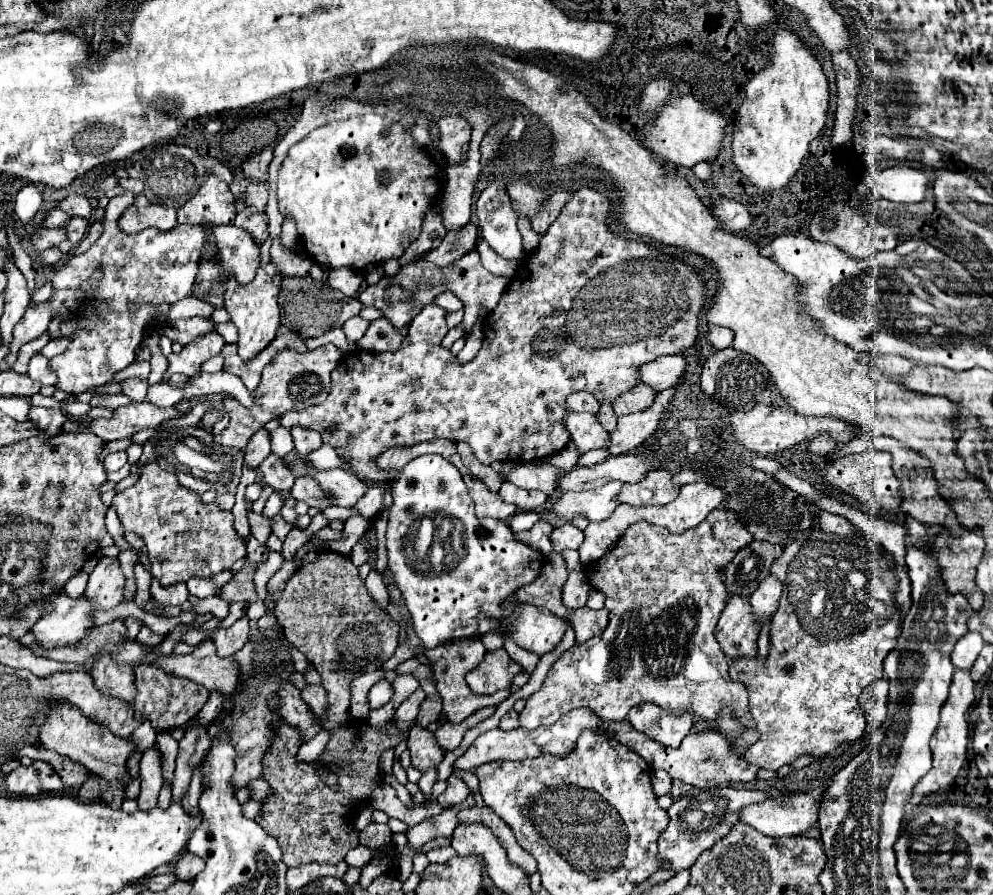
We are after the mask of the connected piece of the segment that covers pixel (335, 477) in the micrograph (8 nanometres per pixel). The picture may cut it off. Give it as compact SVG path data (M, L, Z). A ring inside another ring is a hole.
M328 469L316 471L316 483L330 499L332 505L338 507L354 507L356 501L366 493L366 483L354 477L354 473L346 469Z

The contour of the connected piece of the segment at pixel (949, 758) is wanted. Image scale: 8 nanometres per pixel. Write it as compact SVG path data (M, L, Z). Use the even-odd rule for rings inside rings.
M956 671L952 685L950 685L950 695L946 699L946 703L942 705L942 713L940 713L940 723L930 739L930 749L932 749L932 769L916 783L912 797L908 799L908 803L904 805L904 815L910 815L912 807L918 805L926 795L946 789L948 785L954 783L958 771L962 769L962 765L966 763L966 745L968 745L968 719L966 713L974 703L974 683L970 679L970 671Z

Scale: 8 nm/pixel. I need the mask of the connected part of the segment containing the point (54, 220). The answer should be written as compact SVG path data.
M50 209L48 211L48 215L42 219L42 223L40 223L40 227L60 227L60 225L64 225L68 221L68 213L64 213L64 211L60 211L60 209Z

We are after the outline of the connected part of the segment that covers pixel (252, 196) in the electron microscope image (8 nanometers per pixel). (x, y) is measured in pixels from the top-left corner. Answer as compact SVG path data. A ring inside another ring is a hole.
M256 181L248 183L246 195L244 195L244 203L246 205L254 205L260 211L266 211L266 203L268 203L268 187L266 185L258 185Z

